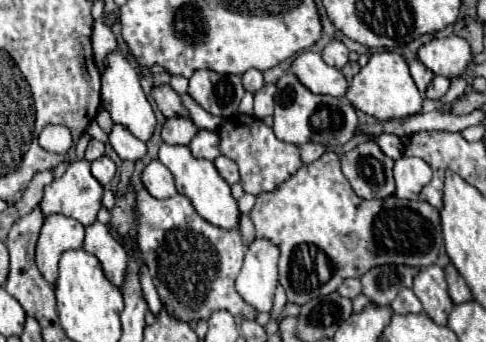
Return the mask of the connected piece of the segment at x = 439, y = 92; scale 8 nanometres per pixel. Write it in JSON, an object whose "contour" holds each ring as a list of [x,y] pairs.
{"contour":[[[438,75],[438,77],[432,79],[432,85],[428,85],[424,97],[438,101],[440,97],[444,97],[444,93],[448,91],[448,87],[450,87],[450,81],[448,81],[446,77],[440,77],[440,75]]]}

